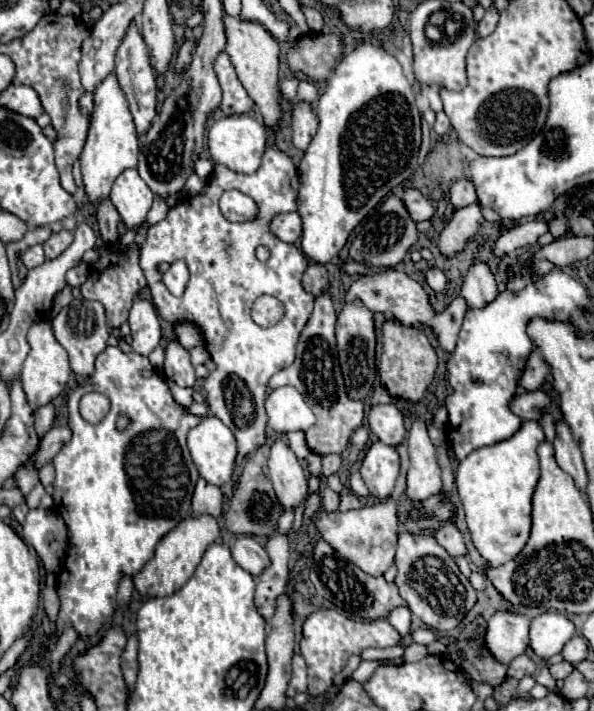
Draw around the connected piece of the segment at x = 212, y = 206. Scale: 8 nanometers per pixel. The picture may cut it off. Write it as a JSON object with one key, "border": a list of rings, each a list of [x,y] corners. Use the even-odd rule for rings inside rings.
{"border":[[[266,148],[262,164],[254,174],[238,174],[216,164],[214,174],[204,190],[198,196],[176,204],[162,222],[148,230],[146,244],[142,244],[140,266],[146,274],[156,312],[166,322],[194,322],[204,336],[206,350],[216,364],[208,380],[204,380],[206,400],[210,412],[234,432],[238,442],[238,464],[266,442],[268,416],[264,410],[264,400],[268,380],[272,374],[292,364],[298,336],[314,308],[314,296],[306,294],[302,288],[302,274],[308,266],[308,258],[294,244],[284,244],[268,230],[268,224],[276,214],[296,210],[296,196],[296,166],[284,152]],[[232,188],[248,194],[258,204],[256,220],[234,224],[222,216],[218,200],[222,192]],[[260,244],[270,250],[270,258],[266,262],[260,262],[254,256]],[[177,260],[184,260],[190,272],[182,298],[168,292],[157,269],[160,263],[172,264]],[[208,272],[212,272],[212,278]],[[198,280],[204,280],[204,284],[198,284]],[[264,294],[274,296],[284,304],[284,316],[272,328],[256,326],[250,316],[254,300]]]}

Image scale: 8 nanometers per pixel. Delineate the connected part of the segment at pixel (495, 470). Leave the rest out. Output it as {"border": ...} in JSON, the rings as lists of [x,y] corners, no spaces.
{"border":[[[524,422],[508,440],[478,448],[468,454],[456,470],[456,486],[464,504],[472,542],[488,566],[500,566],[516,558],[530,536],[532,494],[540,478],[536,448],[544,440],[538,422]]]}

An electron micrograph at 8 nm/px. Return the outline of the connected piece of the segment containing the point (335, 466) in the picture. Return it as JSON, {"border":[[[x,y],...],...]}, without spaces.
{"border":[[[324,454],[320,458],[322,458],[322,474],[324,476],[336,474],[340,470],[340,466],[342,466],[342,456],[340,454]]]}

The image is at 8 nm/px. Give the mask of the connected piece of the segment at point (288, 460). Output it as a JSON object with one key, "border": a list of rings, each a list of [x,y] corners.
{"border":[[[278,438],[270,448],[268,476],[284,510],[298,508],[308,488],[306,472],[282,438]]]}

